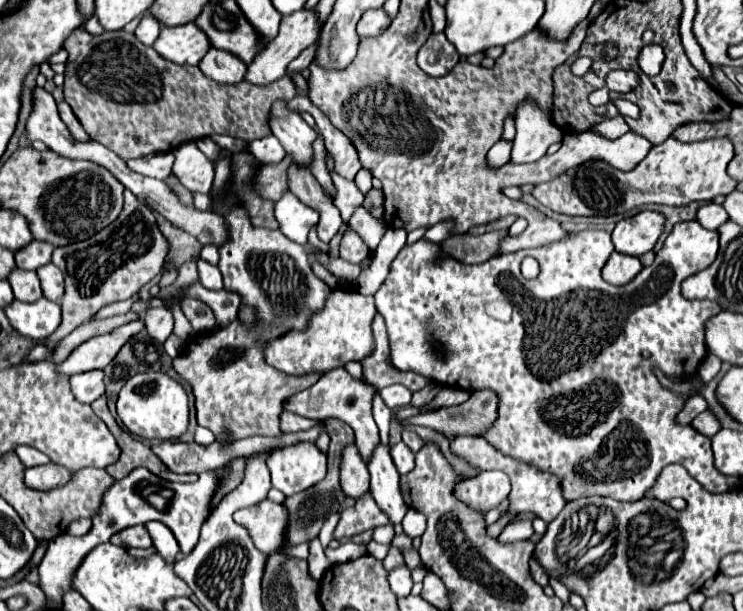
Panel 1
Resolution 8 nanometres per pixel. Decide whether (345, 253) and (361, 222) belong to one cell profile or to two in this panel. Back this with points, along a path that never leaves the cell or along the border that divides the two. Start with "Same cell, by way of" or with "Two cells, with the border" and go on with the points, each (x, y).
Two cells, with the border (348, 227), (352, 227), (352, 230), (355, 230), (360, 235), (360, 238), (366, 243), (366, 246), (368, 246), (368, 248), (371, 248), (372, 252)

